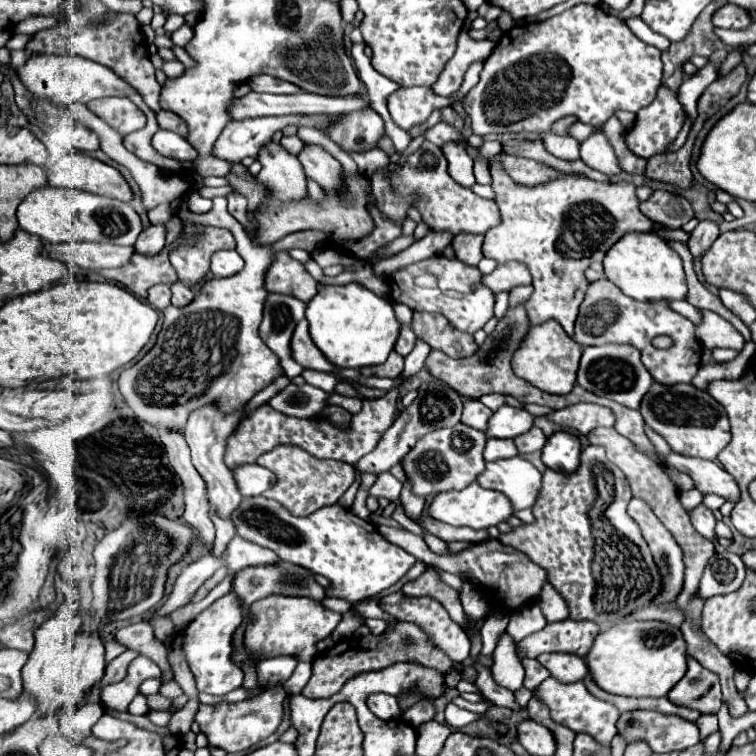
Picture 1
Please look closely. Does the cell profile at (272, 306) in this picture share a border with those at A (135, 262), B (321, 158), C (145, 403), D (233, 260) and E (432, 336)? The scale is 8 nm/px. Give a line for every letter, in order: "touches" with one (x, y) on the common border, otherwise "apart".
A: apart
B: apart
C: touches (263, 340)
D: apart
E: apart

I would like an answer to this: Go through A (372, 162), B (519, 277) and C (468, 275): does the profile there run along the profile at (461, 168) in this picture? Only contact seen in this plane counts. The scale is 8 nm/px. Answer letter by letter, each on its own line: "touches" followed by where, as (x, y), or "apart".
A: apart
B: apart
C: apart

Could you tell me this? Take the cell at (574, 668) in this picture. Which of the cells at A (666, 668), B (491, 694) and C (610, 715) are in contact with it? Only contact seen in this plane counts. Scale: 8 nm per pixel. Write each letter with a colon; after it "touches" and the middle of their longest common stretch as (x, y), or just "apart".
A: touches (587, 665)
B: apart
C: touches (564, 681)

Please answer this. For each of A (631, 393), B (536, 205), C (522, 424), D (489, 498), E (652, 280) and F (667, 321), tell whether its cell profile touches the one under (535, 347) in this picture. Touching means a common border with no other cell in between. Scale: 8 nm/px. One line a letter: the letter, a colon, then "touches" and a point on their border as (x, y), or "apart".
A: touches (578, 365)
B: touches (557, 323)
C: apart
D: apart
E: apart
F: touches (577, 341)

